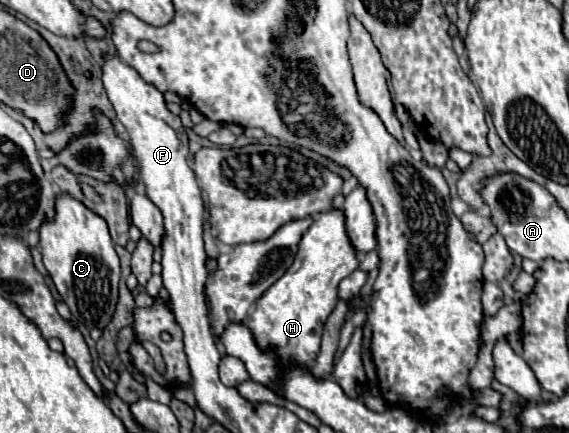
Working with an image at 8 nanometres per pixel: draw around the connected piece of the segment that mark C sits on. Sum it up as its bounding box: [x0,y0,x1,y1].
[38,192,120,328]

